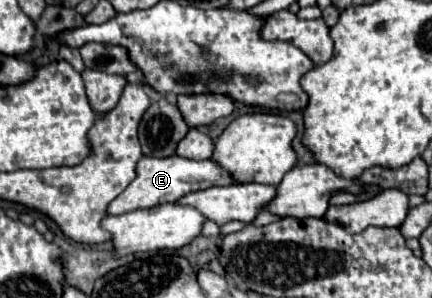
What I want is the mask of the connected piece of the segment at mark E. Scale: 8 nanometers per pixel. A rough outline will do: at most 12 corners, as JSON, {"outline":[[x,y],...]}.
{"outline":[[143,157],[109,215],[237,183],[213,159]]}

